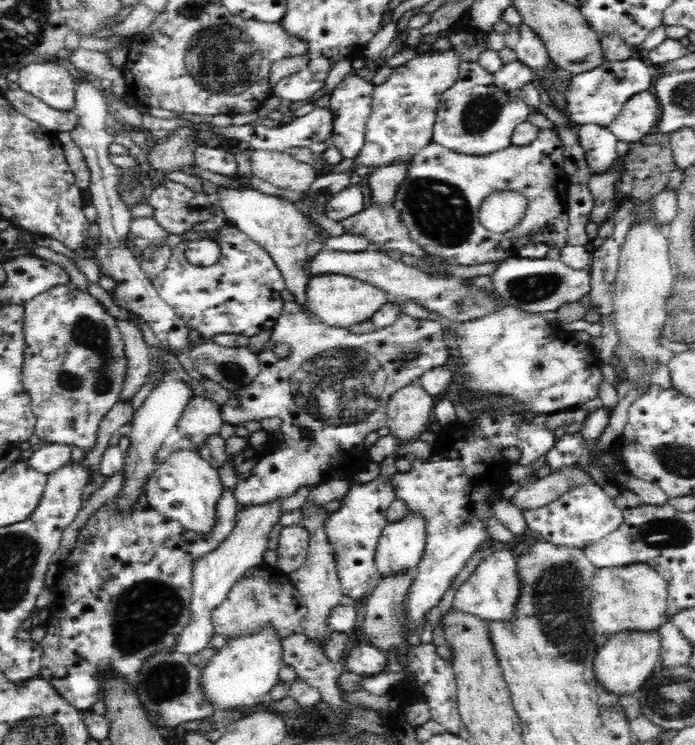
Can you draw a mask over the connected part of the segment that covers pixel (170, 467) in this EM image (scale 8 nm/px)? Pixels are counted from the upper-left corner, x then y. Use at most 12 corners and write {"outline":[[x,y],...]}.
{"outline":[[180,450],[150,476],[152,508],[208,536],[224,490],[218,470]]}

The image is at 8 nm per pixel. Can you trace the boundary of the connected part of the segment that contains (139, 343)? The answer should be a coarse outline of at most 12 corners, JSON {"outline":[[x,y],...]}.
{"outline":[[118,319],[127,375],[118,400],[132,400],[150,374],[152,356],[140,327]]}

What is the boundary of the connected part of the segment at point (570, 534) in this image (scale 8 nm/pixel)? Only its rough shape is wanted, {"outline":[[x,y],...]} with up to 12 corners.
{"outline":[[595,483],[522,512],[544,541],[586,548],[623,522]]}

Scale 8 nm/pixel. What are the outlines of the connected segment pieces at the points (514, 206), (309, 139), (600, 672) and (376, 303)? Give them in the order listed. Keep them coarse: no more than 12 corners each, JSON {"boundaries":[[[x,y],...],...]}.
{"boundaries":[[[516,191],[490,193],[480,224],[496,233],[524,218],[528,198]],[[330,108],[268,128],[261,122],[211,129],[253,150],[287,152],[332,136]],[[659,630],[618,632],[597,649],[594,677],[634,695],[660,666]],[[341,274],[312,277],[308,309],[326,326],[368,321],[388,296]]]}

